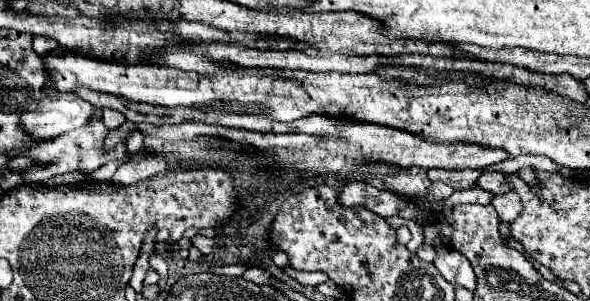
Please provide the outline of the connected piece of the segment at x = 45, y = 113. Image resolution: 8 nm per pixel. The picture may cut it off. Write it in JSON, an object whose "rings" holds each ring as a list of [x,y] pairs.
{"rings":[[[74,93],[44,97],[34,111],[22,113],[22,125],[34,139],[52,139],[82,127],[96,115],[98,107]]]}

